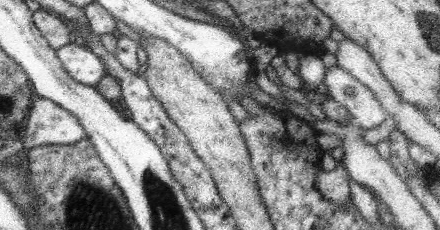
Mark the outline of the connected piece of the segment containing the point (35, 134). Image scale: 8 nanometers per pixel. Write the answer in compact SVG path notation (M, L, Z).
M39 96L30 102L27 123L20 134L27 150L45 145L71 145L84 137L81 125L71 113Z

